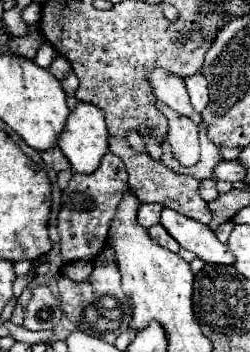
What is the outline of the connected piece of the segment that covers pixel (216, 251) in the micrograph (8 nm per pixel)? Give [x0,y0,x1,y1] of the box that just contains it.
[162,208,234,264]

